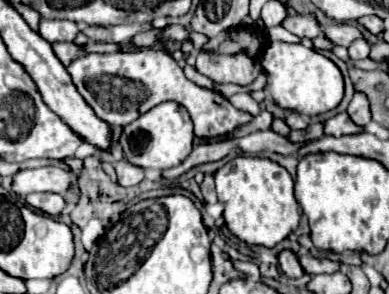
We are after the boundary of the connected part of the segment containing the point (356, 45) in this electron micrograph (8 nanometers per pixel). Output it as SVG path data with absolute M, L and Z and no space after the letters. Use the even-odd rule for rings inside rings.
M362 38L354 40L354 42L348 46L348 56L350 56L352 60L368 58L368 54L370 54L370 46L368 46L368 42L366 42L366 40L362 40Z

